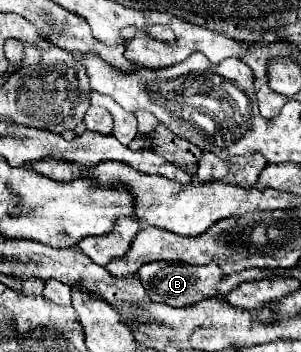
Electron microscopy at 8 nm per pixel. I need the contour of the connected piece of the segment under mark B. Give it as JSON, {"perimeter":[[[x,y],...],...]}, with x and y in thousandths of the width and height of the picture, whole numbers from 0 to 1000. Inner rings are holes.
{"perimeter":[[[512,741],[512,747],[485,747],[478,759],[465,759],[458,781],[478,804],[478,815],[492,815],[492,838],[505,855],[532,855],[571,872],[625,872],[658,861],[664,849],[684,844],[718,844],[731,832],[764,832],[771,821],[797,815],[811,798],[864,798],[864,793],[890,793],[904,781],[924,781],[930,764],[864,764],[864,759],[831,759],[817,770],[797,776],[771,776],[771,781],[744,781],[731,770],[731,759],[718,759],[718,747],[691,747],[691,753],[625,753],[625,747],[551,747],[551,741]]]}

